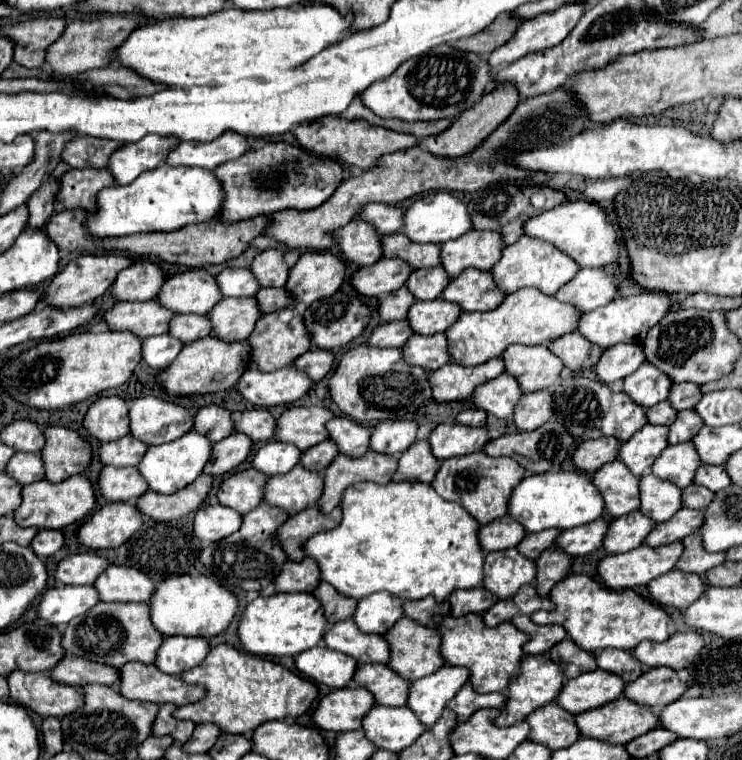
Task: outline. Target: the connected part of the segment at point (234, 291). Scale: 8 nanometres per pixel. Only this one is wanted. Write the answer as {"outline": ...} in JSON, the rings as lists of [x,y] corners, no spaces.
{"outline":[[[224,269],[216,275],[216,281],[224,297],[254,297],[260,289],[250,269]]]}

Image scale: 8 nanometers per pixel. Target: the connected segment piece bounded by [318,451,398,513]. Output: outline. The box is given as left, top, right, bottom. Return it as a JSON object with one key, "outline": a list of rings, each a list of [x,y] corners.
{"outline":[[[368,451],[364,457],[358,459],[338,455],[334,463],[324,471],[324,493],[318,503],[322,513],[330,513],[334,507],[340,505],[346,487],[360,481],[374,481],[384,485],[392,479],[396,467],[398,459],[384,453]]]}

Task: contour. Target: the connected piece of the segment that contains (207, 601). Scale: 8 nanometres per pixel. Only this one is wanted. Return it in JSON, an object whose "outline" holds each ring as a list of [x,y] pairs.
{"outline":[[[176,575],[158,585],[152,601],[150,615],[154,627],[164,635],[190,635],[210,639],[228,629],[238,613],[238,599],[224,585],[218,585],[206,575]]]}

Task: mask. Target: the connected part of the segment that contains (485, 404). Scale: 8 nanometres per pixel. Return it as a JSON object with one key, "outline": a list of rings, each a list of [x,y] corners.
{"outline":[[[502,373],[500,377],[476,387],[472,401],[478,409],[484,409],[486,413],[492,413],[500,419],[510,419],[522,395],[524,391],[520,389],[514,375]]]}

